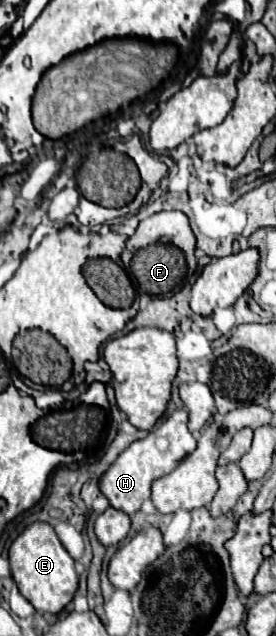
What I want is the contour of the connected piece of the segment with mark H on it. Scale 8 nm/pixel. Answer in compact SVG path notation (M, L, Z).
M175 410L171 416L167 416L157 428L153 428L145 438L135 440L119 458L113 462L113 466L103 474L99 488L109 498L111 506L133 516L141 504L151 496L151 484L175 470L175 466L197 448L195 436L187 428L187 410Z

